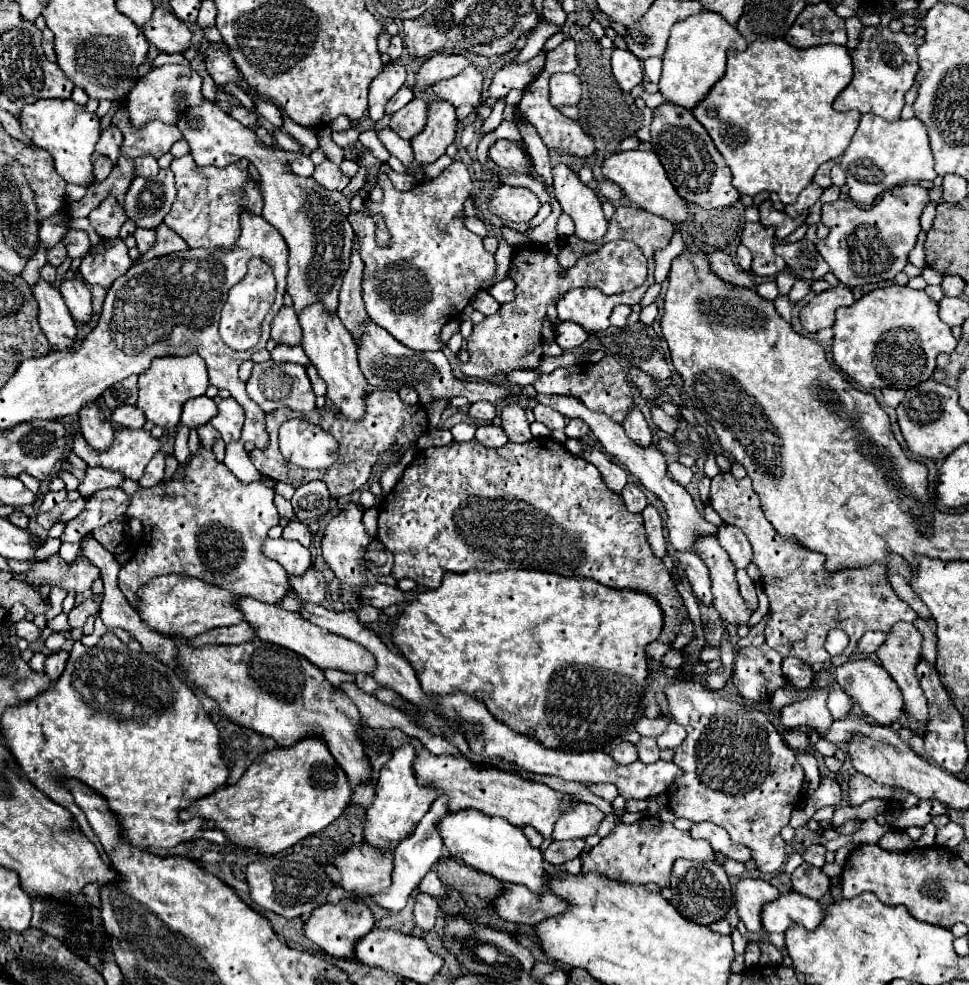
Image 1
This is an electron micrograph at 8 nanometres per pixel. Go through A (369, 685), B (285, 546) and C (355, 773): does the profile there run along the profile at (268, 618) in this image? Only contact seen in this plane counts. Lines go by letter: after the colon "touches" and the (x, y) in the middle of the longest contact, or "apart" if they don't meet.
A: touches (363, 672)
B: apart
C: touches (290, 650)

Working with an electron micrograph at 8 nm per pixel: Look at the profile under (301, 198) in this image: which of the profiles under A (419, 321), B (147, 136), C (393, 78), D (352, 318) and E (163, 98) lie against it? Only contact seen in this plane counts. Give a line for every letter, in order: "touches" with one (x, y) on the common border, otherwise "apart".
A: touches (351, 223)
B: touches (180, 130)
C: apart
D: touches (344, 272)
E: touches (187, 109)

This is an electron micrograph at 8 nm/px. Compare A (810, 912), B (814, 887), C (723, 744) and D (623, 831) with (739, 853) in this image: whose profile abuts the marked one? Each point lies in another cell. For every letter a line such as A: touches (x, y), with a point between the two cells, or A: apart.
A: apart
B: apart
C: touches (728, 833)
D: touches (702, 839)

